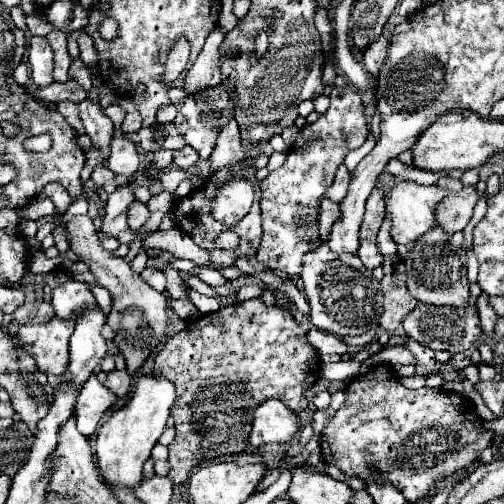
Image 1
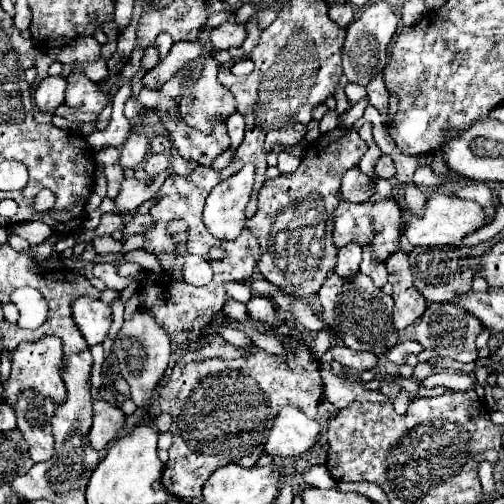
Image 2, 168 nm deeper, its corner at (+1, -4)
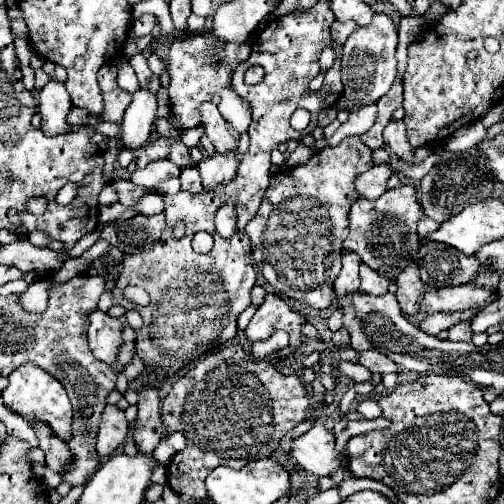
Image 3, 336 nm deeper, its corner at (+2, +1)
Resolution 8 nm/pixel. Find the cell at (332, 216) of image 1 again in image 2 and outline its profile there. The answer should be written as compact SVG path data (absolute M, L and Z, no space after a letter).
M394 196L382 198L378 202L340 202L334 214L334 242L338 248L356 242L360 246L374 246L374 260L386 262L396 250L400 250L400 236L404 230L402 210Z

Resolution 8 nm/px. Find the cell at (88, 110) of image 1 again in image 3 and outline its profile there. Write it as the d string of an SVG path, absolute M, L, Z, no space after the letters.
M121 177L113 179L113 181L111 181L111 185L113 185L113 189L115 189L115 191L117 191L117 195L119 195L119 203L123 203L125 207L135 205L135 203L137 203L137 199L145 195L143 187L135 185L135 183L127 181L127 179L121 179Z

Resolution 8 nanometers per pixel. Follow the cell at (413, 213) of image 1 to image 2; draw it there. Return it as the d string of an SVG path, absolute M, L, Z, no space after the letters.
M432 194L428 198L426 210L422 218L412 216L408 226L406 226L406 238L410 240L412 246L440 246L440 244L448 244L448 246L462 246L462 240L480 230L482 226L488 224L488 218L484 214L484 208L476 202L470 200L462 200L462 198L450 198L450 196L442 196L442 194Z

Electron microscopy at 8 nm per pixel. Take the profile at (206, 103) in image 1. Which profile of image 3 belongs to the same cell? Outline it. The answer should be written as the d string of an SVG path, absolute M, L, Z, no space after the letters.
M215 151L215 155L209 155L205 157L203 161L197 163L197 169L201 173L201 179L203 179L203 187L205 189L213 189L215 185L219 183L225 183L225 181L231 181L235 177L235 171L237 171L237 153L219 153Z

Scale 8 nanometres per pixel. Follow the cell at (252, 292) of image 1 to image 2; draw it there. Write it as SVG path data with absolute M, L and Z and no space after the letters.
M254 296L248 304L248 314L252 320L264 324L264 328L272 328L272 326L280 326L282 322L276 318L276 308L272 304L270 298L266 296Z

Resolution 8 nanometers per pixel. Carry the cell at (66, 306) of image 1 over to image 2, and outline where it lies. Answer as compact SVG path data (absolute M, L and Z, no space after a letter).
M78 298L72 304L72 316L88 346L96 346L106 340L112 324L112 310L108 304L94 298Z

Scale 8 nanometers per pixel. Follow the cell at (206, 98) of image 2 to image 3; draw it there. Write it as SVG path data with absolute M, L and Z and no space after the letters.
M207 101L201 107L201 127L205 129L205 133L209 135L211 143L215 145L217 151L231 151L237 149L237 139L239 133L223 119L223 115L219 113L217 105Z

